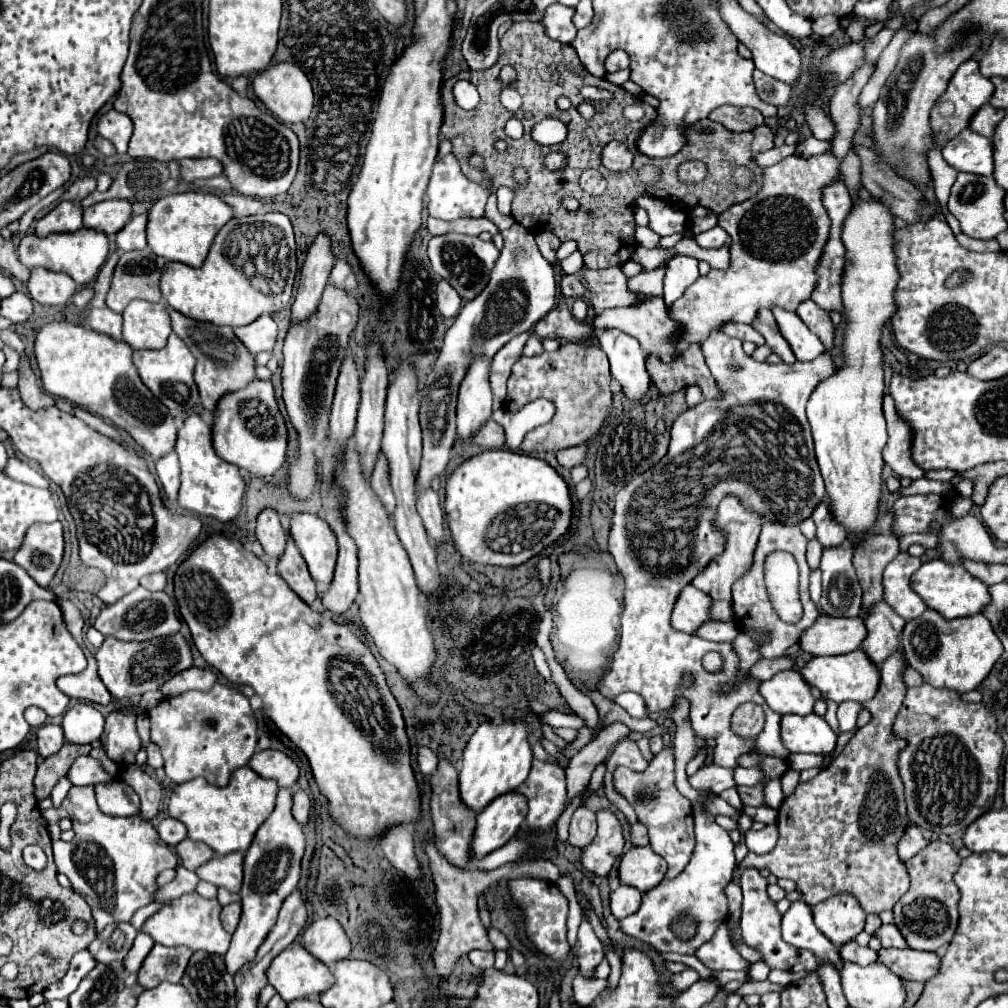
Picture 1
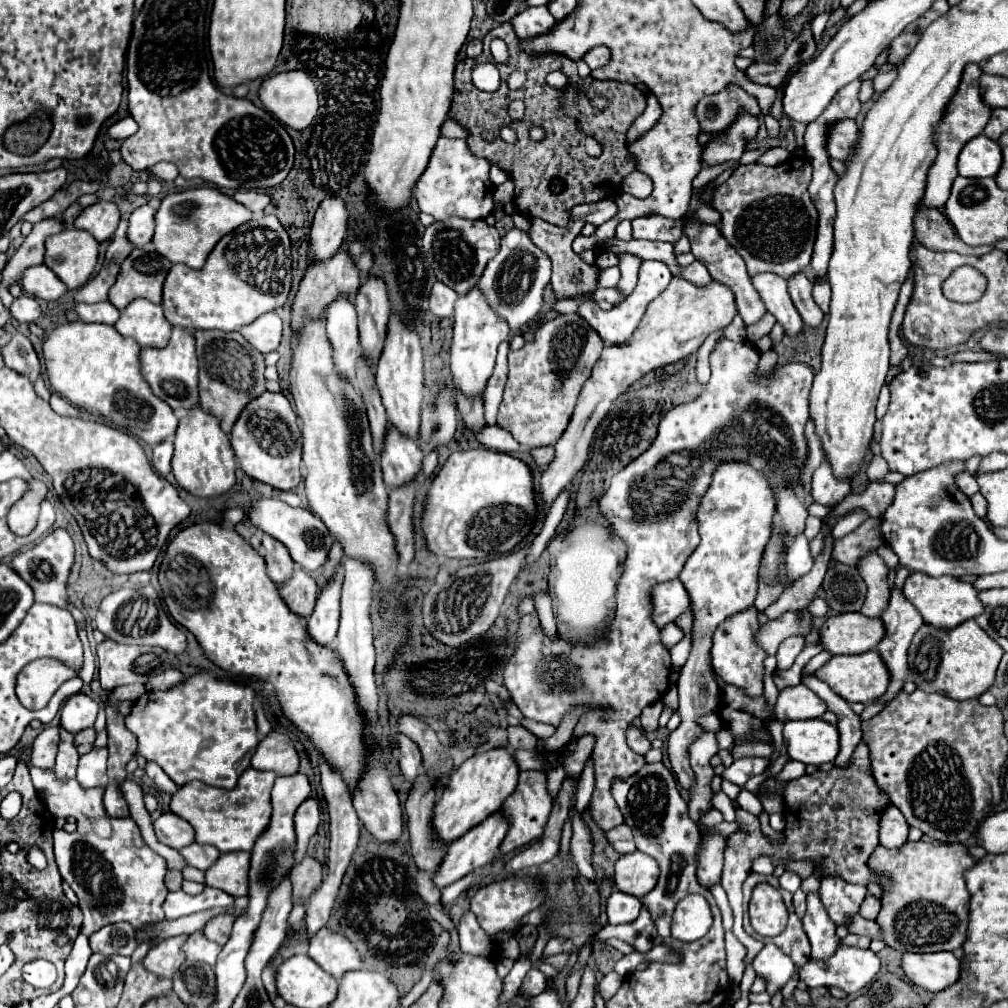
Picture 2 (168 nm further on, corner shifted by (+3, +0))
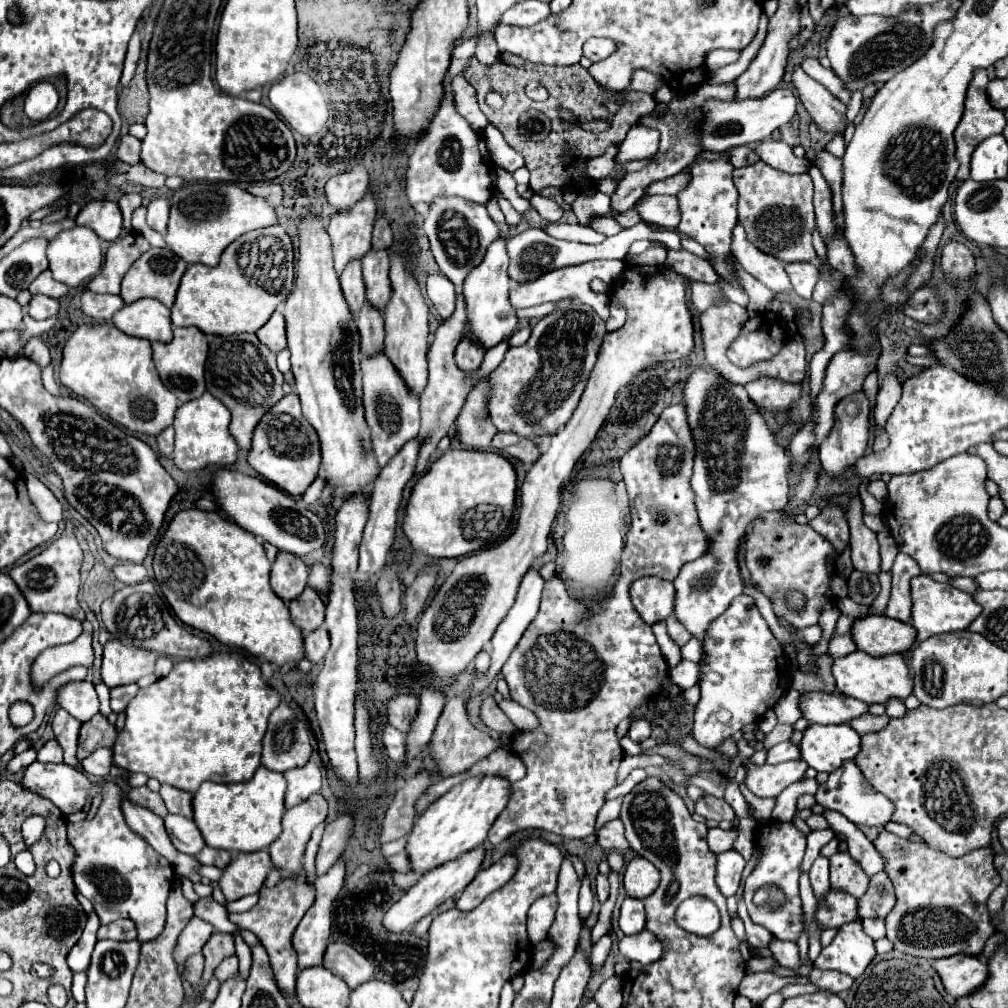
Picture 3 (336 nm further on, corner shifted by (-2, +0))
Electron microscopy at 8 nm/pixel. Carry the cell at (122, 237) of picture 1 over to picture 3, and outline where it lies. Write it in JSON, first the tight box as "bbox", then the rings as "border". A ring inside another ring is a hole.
{"bbox":[147,197,169,235],"border":[[[161,197],[153,199],[147,205],[147,225],[163,235],[167,229],[167,219],[169,219],[169,203]]]}

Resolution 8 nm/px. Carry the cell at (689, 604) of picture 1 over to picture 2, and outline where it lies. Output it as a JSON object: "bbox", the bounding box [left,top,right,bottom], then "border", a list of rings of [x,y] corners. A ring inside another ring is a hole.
{"bbox":[650,579,690,627],"border":[[[672,579],[652,587],[650,603],[652,603],[652,621],[658,627],[664,627],[666,623],[672,623],[674,617],[678,617],[678,613],[684,613],[688,609],[690,597],[680,579]]]}

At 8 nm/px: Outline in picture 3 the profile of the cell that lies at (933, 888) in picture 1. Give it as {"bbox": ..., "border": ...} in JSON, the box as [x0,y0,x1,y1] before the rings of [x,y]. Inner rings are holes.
{"bbox":[873,831,1001,961],"border":[[[881,831],[873,841],[873,845],[885,859],[885,873],[889,875],[897,895],[895,907],[885,917],[887,939],[893,943],[893,947],[901,953],[923,957],[929,961],[957,953],[979,955],[985,941],[993,935],[993,925],[989,921],[989,911],[987,911],[987,899],[993,893],[993,889],[1001,883],[1001,877],[993,867],[993,851],[989,847],[983,847],[983,849],[973,849],[963,857],[947,857],[947,853],[931,849],[923,839],[909,841],[889,831]]]}

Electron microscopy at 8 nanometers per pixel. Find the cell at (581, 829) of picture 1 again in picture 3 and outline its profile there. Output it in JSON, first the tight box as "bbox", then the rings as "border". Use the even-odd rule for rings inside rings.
{"bbox":[595,873,609,903],"border":[[[597,873],[597,879],[595,879],[595,887],[597,887],[597,897],[599,901],[603,903],[609,895],[609,879],[603,875],[603,873]]]}

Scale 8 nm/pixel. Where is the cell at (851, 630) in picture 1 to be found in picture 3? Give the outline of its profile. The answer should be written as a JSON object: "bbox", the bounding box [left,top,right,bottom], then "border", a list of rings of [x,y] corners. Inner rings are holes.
{"bbox":[851,615,915,657],"border":[[[867,615],[853,623],[851,637],[859,651],[881,657],[907,651],[915,639],[915,629],[885,615]]]}

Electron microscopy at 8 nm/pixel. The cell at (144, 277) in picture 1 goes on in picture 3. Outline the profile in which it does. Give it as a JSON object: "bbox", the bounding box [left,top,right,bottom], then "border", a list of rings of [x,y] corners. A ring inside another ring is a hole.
{"bbox":[121,247,187,307],"border":[[[153,247],[147,253],[143,253],[127,271],[121,283],[121,297],[125,303],[133,303],[143,297],[153,297],[159,299],[163,305],[173,307],[179,279],[185,269],[187,263],[181,257],[177,257],[173,251],[169,251],[169,247],[163,249]]]}

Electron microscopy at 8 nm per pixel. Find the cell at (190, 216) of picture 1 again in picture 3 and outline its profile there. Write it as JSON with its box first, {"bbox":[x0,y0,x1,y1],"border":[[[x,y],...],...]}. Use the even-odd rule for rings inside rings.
{"bbox":[165,183,277,265],"border":[[[193,183],[177,189],[171,197],[165,243],[187,263],[217,265],[223,249],[247,231],[275,225],[277,217],[265,199],[255,197],[233,183]]]}

